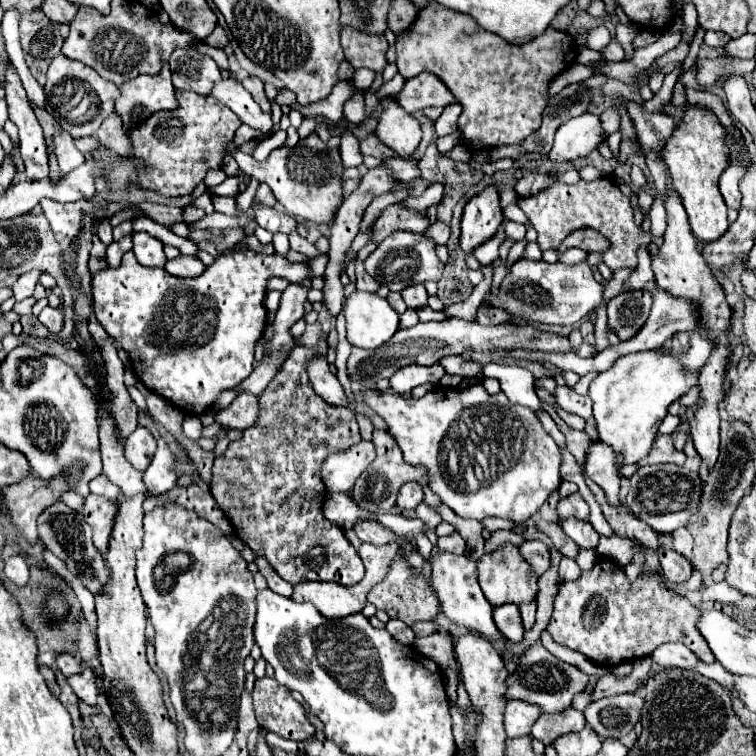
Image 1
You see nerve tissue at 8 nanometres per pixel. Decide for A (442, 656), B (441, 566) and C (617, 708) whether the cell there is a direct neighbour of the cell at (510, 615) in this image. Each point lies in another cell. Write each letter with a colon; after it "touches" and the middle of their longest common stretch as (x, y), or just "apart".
A: apart
B: touches (496, 625)
C: apart

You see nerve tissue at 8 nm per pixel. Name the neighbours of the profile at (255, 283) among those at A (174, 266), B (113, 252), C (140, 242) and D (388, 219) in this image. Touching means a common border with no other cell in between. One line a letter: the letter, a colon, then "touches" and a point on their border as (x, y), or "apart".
A: touches (183, 276)
B: touches (121, 260)
C: touches (143, 263)
D: apart

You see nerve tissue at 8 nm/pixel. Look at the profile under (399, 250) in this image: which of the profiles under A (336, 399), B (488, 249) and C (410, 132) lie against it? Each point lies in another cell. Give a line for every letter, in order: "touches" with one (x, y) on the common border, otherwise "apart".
A: apart
B: apart
C: apart

